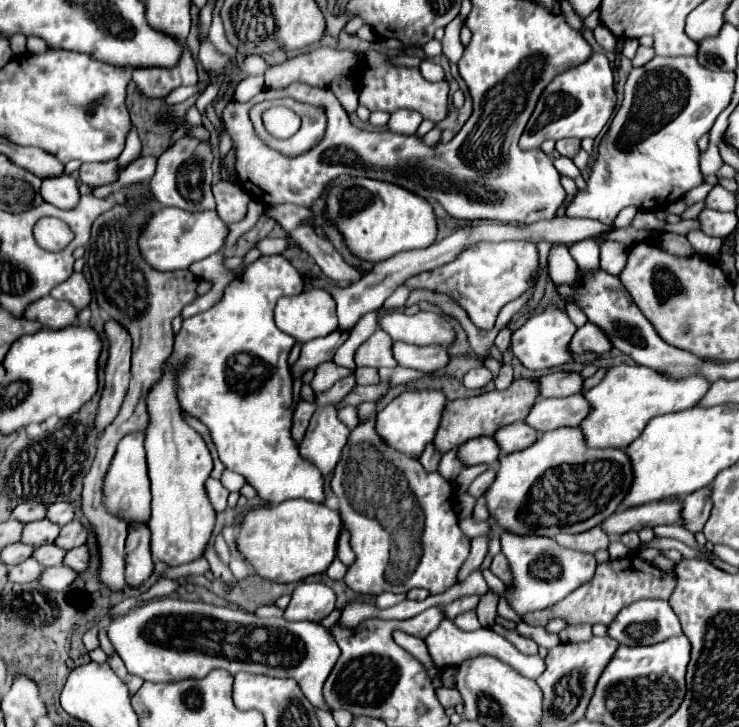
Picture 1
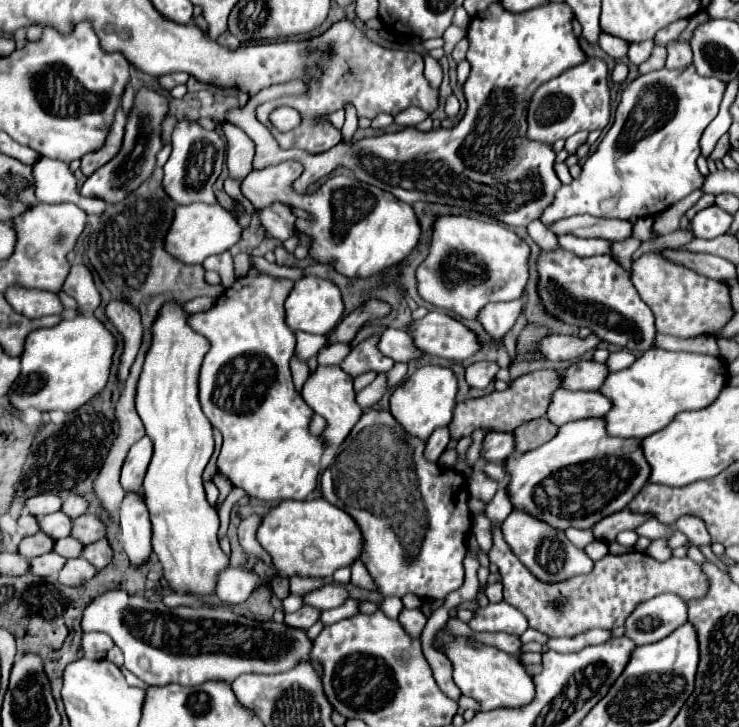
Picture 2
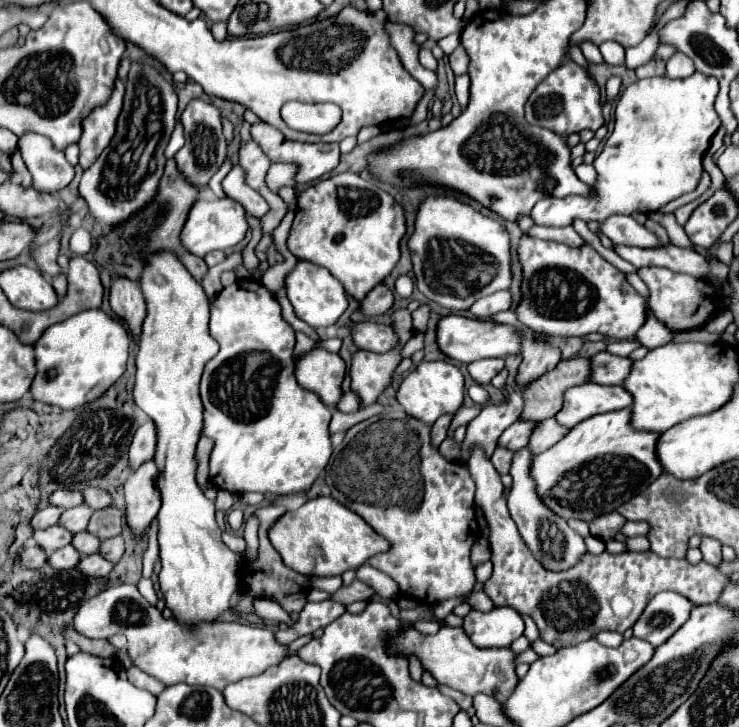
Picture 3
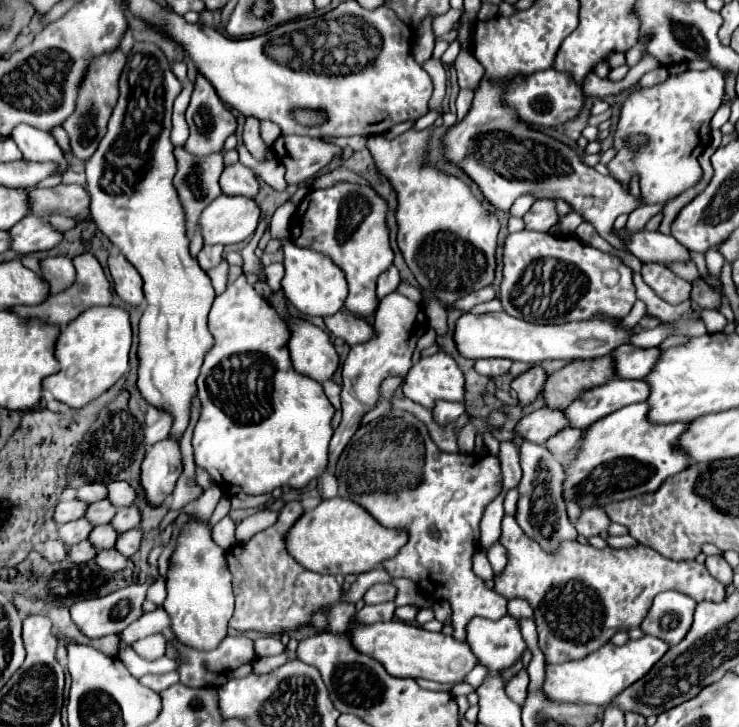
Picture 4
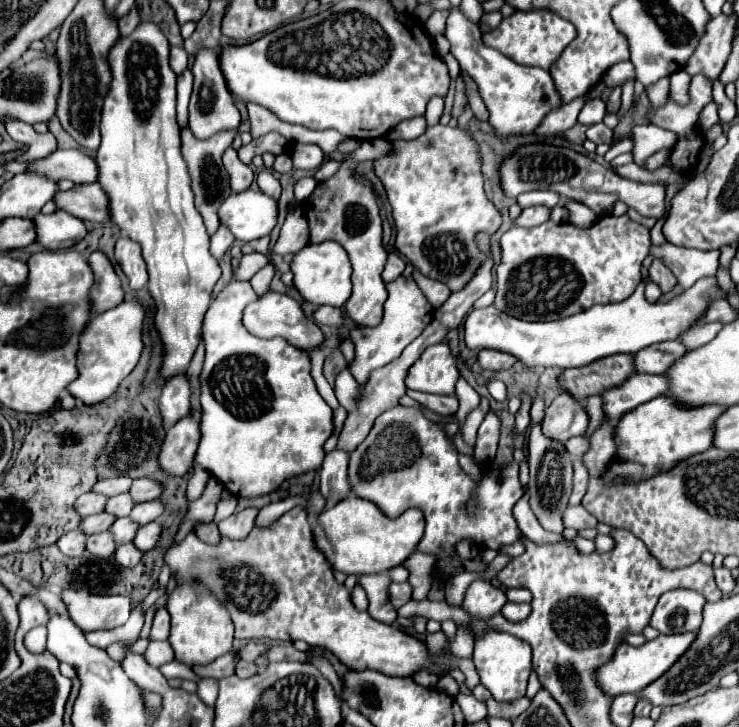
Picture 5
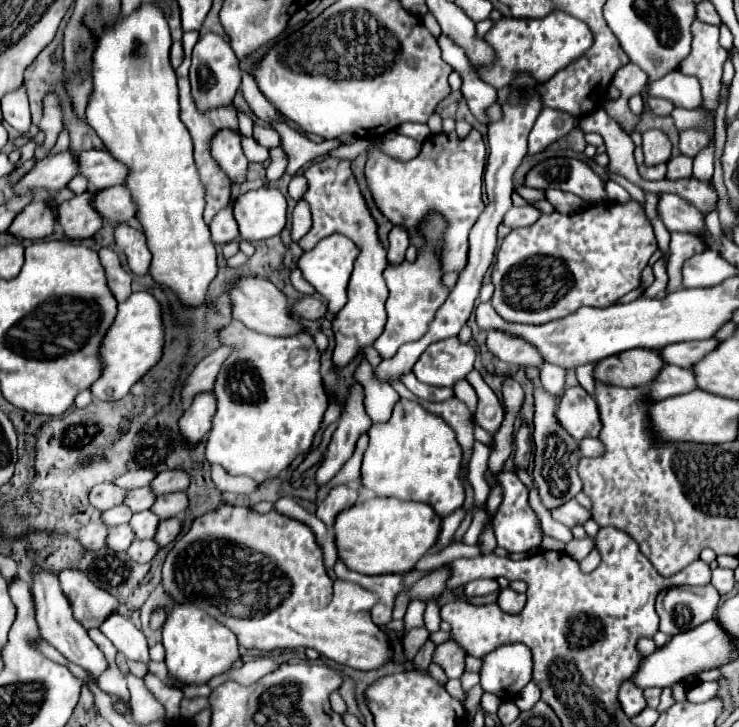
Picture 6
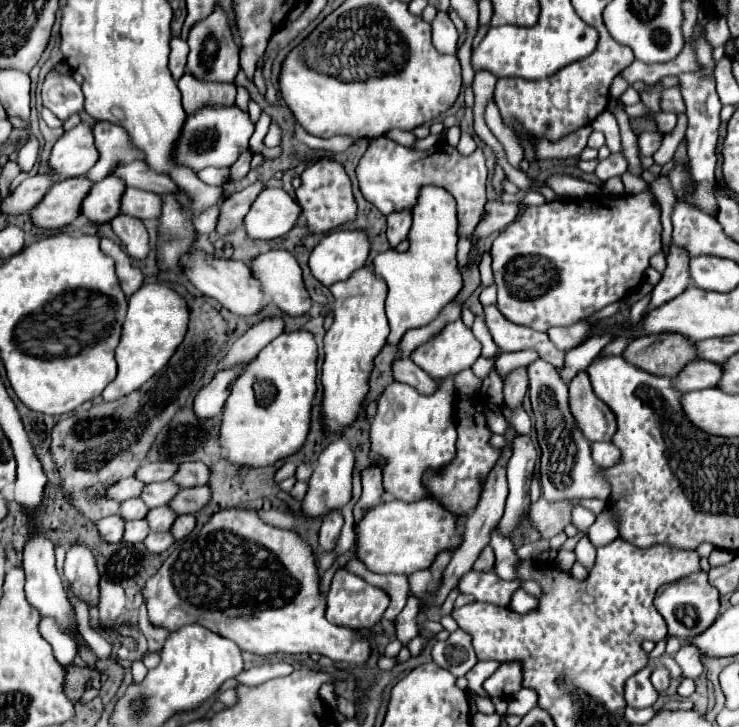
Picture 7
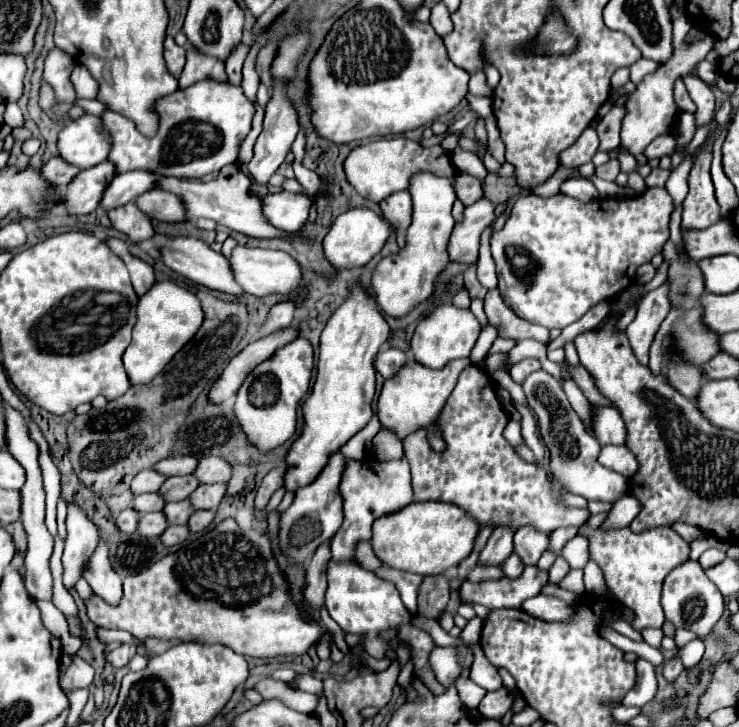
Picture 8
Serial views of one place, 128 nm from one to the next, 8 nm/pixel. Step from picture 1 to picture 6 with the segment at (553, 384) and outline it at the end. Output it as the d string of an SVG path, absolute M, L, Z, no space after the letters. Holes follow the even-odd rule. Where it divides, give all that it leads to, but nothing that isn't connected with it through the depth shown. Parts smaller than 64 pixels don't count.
M710 338L710 340L694 340L694 342L680 342L680 344L670 344L668 348L662 348L664 352L664 362L666 364L680 364L684 368L692 368L696 362L700 362L706 354L716 350L720 340Z

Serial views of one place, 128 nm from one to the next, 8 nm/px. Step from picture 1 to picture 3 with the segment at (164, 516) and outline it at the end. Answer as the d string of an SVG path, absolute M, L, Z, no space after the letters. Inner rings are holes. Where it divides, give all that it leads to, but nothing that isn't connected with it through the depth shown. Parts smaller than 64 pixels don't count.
M154 252L144 262L140 272L140 286L146 298L146 318L142 322L142 332L138 338L138 354L136 354L136 386L134 386L134 402L140 410L144 410L158 428L158 448L156 448L156 464L160 470L158 488L162 492L162 508L158 512L158 544L160 544L160 560L162 570L158 574L160 592L164 596L166 606L172 610L172 618L186 628L194 628L202 622L218 620L230 608L230 596L238 588L238 570L240 570L240 554L234 554L220 538L220 528L216 524L216 508L196 484L196 444L202 432L202 402L198 394L200 376L204 364L216 356L218 344L208 332L210 320L210 298L202 290L200 282L192 278L192 274L184 268L184 264L172 252Z

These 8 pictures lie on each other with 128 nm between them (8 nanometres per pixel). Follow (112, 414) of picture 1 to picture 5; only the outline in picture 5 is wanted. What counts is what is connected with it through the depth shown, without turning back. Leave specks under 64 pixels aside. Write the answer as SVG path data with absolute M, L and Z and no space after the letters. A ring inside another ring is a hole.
M122 236L122 238L118 238L114 252L116 252L116 260L118 260L120 268L124 270L124 274L130 280L130 288L132 290L144 288L148 282L148 272L146 272L146 262L142 258L140 244Z

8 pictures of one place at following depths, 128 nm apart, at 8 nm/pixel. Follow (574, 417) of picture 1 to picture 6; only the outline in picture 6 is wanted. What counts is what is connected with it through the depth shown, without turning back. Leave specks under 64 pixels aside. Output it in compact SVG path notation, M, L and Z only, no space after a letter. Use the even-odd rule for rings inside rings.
M666 366L664 372L648 386L648 396L652 400L664 400L670 396L680 396L686 392L692 392L696 388L696 376L692 368L680 368L680 366Z

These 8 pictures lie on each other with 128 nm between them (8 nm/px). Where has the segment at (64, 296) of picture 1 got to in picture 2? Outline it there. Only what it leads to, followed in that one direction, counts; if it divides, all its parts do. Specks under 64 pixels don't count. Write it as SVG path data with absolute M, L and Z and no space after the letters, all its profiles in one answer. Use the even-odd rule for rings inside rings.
M74 264L70 268L70 274L68 274L62 290L76 300L80 314L94 312L100 304L100 294L96 290L94 276L86 264Z

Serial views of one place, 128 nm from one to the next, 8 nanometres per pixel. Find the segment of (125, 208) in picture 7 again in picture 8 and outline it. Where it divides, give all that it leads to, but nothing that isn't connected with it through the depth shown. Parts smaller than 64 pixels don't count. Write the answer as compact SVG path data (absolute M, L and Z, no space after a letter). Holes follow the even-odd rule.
M152 190L146 192L136 200L138 208L144 210L150 218L158 218L164 222L184 222L186 220L186 206L180 196L168 190Z

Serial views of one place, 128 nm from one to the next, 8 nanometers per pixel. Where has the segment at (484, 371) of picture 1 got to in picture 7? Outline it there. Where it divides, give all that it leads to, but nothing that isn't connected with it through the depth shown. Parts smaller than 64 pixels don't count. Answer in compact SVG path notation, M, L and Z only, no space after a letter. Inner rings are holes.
M496 304L484 306L484 318L500 352L518 352L534 348L540 354L540 358L544 358L552 366L556 368L564 366L564 352L552 344L546 332L536 332L528 326L510 322L508 318L502 316Z

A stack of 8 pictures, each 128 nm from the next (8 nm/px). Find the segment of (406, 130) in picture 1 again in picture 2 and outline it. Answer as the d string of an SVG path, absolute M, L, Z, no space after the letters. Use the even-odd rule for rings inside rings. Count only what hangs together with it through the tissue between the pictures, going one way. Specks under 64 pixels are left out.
M408 108L408 110L404 110L404 112L400 112L396 118L394 118L394 122L398 124L398 126L416 126L416 124L420 124L422 120L426 120L426 112L424 110L420 110L420 108Z

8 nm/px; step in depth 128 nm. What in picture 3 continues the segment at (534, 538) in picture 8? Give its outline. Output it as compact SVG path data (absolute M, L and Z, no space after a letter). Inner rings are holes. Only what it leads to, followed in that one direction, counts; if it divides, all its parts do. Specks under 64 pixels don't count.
M608 512L608 514L602 514L602 516L598 516L598 518L594 518L592 522L590 522L590 534L594 536L594 538L600 538L600 540L610 540L610 538L614 538L618 532L620 532L620 528L624 526L624 516L620 516L618 512Z

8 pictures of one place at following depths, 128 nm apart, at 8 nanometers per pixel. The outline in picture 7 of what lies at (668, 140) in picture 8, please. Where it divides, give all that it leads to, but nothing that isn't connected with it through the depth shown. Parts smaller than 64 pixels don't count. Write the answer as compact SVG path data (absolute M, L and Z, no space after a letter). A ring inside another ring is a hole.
M644 132L644 134L640 134L638 146L640 146L640 152L642 152L642 156L644 156L644 166L650 164L652 154L660 148L662 136L664 136L662 132ZM646 162L648 162L648 164L646 164Z

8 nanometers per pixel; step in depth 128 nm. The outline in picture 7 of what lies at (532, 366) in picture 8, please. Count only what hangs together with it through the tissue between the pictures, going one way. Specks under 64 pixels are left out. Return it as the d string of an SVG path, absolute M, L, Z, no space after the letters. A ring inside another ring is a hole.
M516 368L504 380L504 404L508 404L510 408L520 406L526 390L528 390L528 372L526 368Z

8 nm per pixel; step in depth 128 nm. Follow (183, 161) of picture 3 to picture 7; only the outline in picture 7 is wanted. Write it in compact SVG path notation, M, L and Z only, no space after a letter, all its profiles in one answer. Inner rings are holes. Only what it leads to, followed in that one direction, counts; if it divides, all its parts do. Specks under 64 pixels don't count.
M214 4L214 10L210 12L210 16L206 16L204 20L198 20L190 32L188 32L188 46L190 46L190 54L188 54L188 72L192 72L194 76L204 76L206 80L220 80L220 82L234 82L238 70L240 70L240 48L234 42L232 30L230 30L230 22L226 12L220 8L220 4Z

